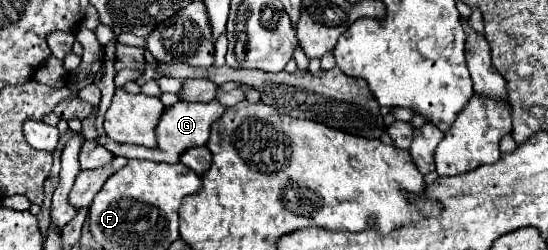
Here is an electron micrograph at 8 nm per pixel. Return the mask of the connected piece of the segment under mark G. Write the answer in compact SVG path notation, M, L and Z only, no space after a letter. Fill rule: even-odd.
M213 99L211 103L185 103L179 101L171 107L167 107L161 115L161 121L157 123L157 147L155 149L147 149L147 147L137 147L137 145L121 145L111 141L107 135L97 137L95 141L99 145L103 145L105 149L109 149L109 153L113 155L123 155L127 159L147 159L147 161L163 161L163 163L177 163L179 155L189 149L189 147L199 147L205 145L205 141L209 139L209 127L213 121L217 121L221 117L221 113L225 111L225 107Z

